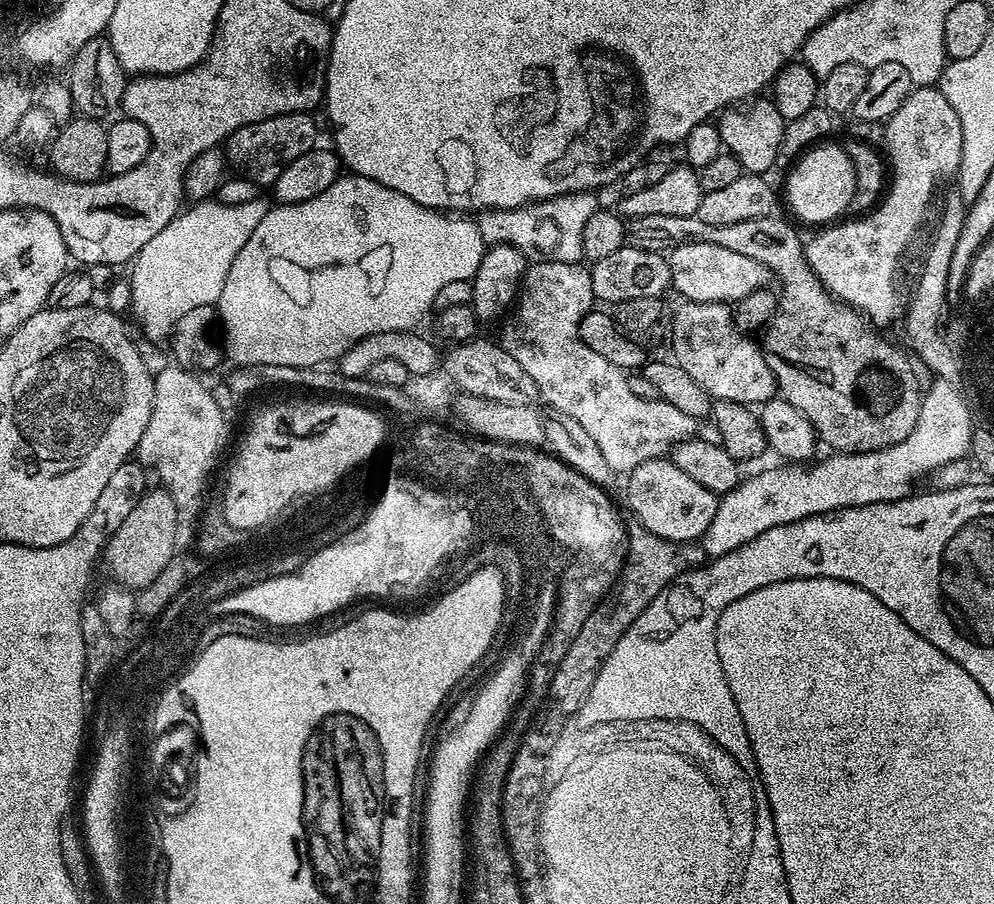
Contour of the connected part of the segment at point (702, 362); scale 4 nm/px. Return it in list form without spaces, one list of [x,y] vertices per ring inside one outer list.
[[[684,302],[681,305],[672,320],[672,358],[694,382],[702,386],[713,399],[734,401],[747,406],[759,406],[777,395],[776,379],[768,366],[767,355],[761,345],[753,341],[753,337],[737,331],[727,303]]]

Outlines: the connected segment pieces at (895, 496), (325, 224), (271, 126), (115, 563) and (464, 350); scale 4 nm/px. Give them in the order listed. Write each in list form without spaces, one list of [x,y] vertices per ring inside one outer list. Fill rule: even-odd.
[[[933,379],[928,385],[926,391],[923,393],[920,402],[921,413],[928,414],[932,412],[932,416],[936,420],[928,420],[928,418],[922,418],[914,424],[914,430],[910,430],[910,434],[906,434],[906,438],[902,438],[902,442],[898,442],[894,446],[889,448],[883,448],[882,450],[870,450],[869,452],[838,452],[835,454],[828,454],[825,460],[817,459],[815,462],[809,463],[807,467],[804,466],[780,466],[784,468],[768,468],[765,472],[760,472],[757,476],[741,479],[734,490],[723,493],[719,497],[720,505],[718,510],[714,510],[714,522],[710,522],[710,526],[706,530],[706,534],[702,537],[702,552],[705,557],[715,558],[722,554],[730,554],[730,550],[738,550],[738,546],[742,546],[746,542],[750,542],[754,538],[758,538],[758,534],[766,534],[766,530],[774,530],[774,526],[786,526],[790,522],[798,522],[802,518],[807,516],[821,516],[827,512],[840,512],[844,508],[857,508],[858,506],[866,506],[867,504],[877,504],[878,502],[886,502],[887,500],[902,500],[909,495],[911,486],[915,480],[920,480],[923,476],[931,477],[942,466],[946,466],[950,462],[955,460],[963,460],[969,455],[972,446],[972,433],[974,431],[974,423],[971,414],[971,410],[968,408],[967,399],[960,394],[959,390],[952,385],[951,379]]]
[[[344,174],[309,201],[269,207],[262,222],[258,222],[258,230],[254,230],[254,234],[250,234],[246,246],[242,246],[242,250],[238,250],[238,258],[234,258],[234,262],[230,266],[230,274],[226,274],[226,286],[222,286],[222,294],[218,301],[218,320],[219,323],[224,323],[224,342],[222,341],[222,344],[226,349],[227,359],[229,356],[234,362],[232,364],[236,366],[264,363],[292,367],[320,366],[328,362],[324,360],[339,361],[346,349],[364,338],[387,332],[407,332],[415,329],[416,323],[427,314],[428,307],[431,309],[435,305],[437,296],[454,282],[472,280],[483,260],[486,245],[508,244],[533,261],[560,261],[560,244],[564,244],[564,224],[568,222],[568,200],[576,200],[576,192],[558,196],[552,200],[525,204],[521,208],[489,209],[477,217],[478,229],[476,229],[472,228],[471,222],[468,221],[471,219],[455,218],[443,211],[422,206],[418,202],[414,202],[414,198],[406,198],[406,194],[398,194],[398,190],[390,190],[390,186],[382,186],[365,176]]]
[[[291,112],[242,126],[226,141],[226,160],[233,173],[259,186],[272,186],[282,170],[317,147],[316,124],[306,112]]]
[[[163,490],[149,491],[140,499],[138,506],[126,514],[126,522],[122,522],[120,529],[112,536],[118,538],[118,556],[111,558],[111,549],[105,545],[102,564],[108,568],[115,583],[128,590],[141,590],[161,579],[178,550],[177,510],[172,505],[170,494]]]
[[[477,338],[475,340],[467,340],[465,344],[453,344],[447,350],[449,352],[445,356],[443,353],[442,356],[442,370],[450,376],[455,387],[461,393],[486,398],[494,402],[510,402],[511,404],[535,405],[541,399],[541,394],[534,382],[534,378],[530,378],[530,374],[526,374],[526,370],[522,370],[522,366],[518,366],[518,362],[514,362],[514,358],[510,358],[508,351],[499,343],[491,344],[488,340]]]

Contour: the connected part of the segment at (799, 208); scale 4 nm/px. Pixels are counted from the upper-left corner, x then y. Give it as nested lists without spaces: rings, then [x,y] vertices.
[[[829,142],[821,143],[819,146],[813,146],[808,149],[807,152],[803,153],[795,161],[794,167],[787,173],[788,176],[788,204],[793,208],[794,211],[797,212],[798,215],[801,216],[802,219],[805,220],[808,224],[820,224],[819,226],[827,225],[829,222],[835,221],[837,218],[835,216],[845,215],[848,212],[848,203],[852,201],[852,195],[854,194],[854,190],[856,189],[856,179],[854,178],[854,166],[850,162],[850,158],[845,154],[843,147],[839,143],[837,144],[828,144]]]

